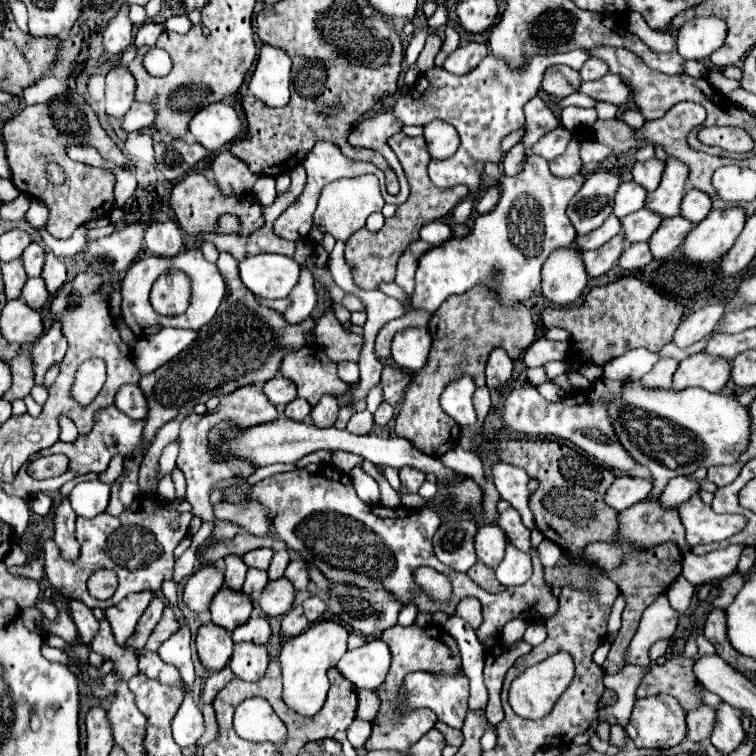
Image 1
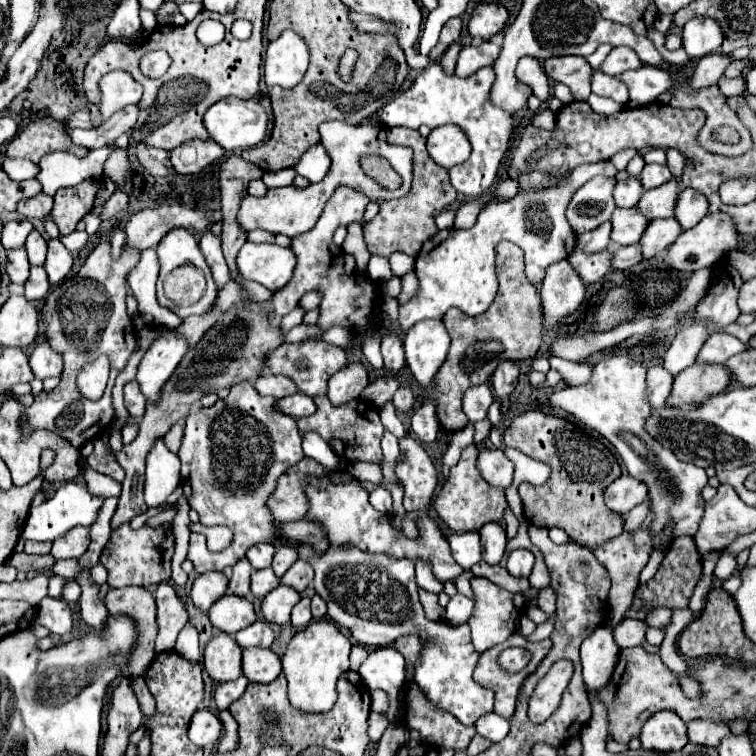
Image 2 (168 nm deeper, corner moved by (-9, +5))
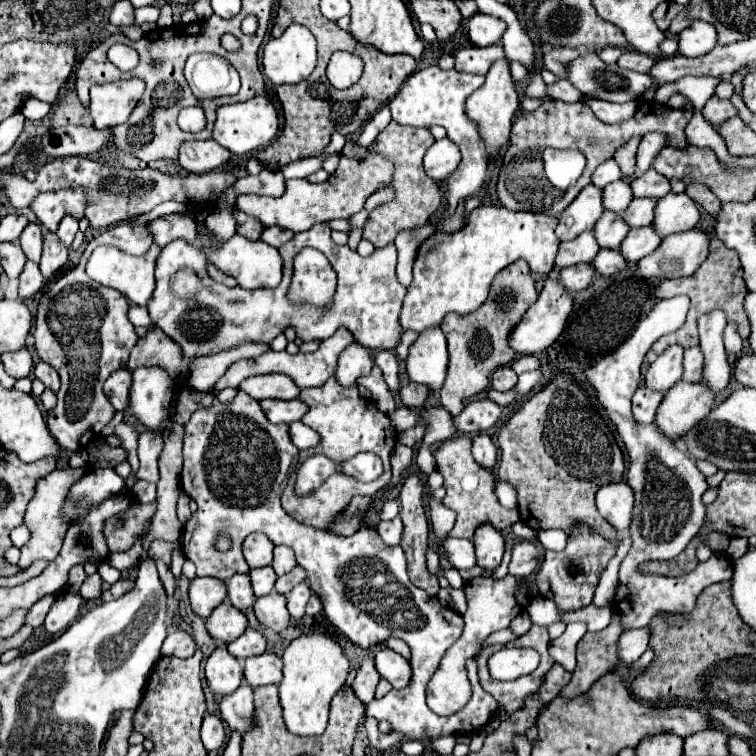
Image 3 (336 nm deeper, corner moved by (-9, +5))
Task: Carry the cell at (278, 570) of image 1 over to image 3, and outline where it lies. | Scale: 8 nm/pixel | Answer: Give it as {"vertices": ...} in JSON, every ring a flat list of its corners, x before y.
{"vertices":[[274,547,274,561,272,561,272,569,276,571,276,575,286,575,296,567,296,557,294,551,290,547]]}

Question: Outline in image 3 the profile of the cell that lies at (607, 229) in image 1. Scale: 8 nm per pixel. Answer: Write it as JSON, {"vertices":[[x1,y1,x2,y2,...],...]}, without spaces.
{"vertices":[[584,233,578,235,572,241,560,243,560,251,556,257,556,267,568,267,576,263,590,263,600,251,600,245,596,243,594,233]]}

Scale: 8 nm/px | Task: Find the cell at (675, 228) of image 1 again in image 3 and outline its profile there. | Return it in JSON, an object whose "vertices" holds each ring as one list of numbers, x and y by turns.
{"vertices":[[652,225,648,227,638,227,638,229,632,229,624,243,620,245,620,251,622,255,626,257,626,261,630,265,638,263,642,257,650,255,652,251,656,251,656,247,662,243,662,237,656,233,656,229]]}

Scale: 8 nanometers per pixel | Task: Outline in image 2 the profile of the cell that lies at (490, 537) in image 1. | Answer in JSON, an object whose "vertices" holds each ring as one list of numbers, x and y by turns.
{"vertices":[[488,523,480,531,480,541,482,541,482,559,488,565,498,565,504,549,506,549,506,531,500,523]]}

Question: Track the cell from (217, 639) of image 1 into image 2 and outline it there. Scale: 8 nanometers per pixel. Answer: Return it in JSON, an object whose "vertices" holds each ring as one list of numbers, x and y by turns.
{"vertices":[[216,635,204,649,204,669,216,683,232,681,240,675,242,649,230,635]]}

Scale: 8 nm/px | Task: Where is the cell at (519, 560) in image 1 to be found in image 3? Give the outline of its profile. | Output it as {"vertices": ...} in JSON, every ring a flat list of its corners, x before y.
{"vertices":[[514,545,512,561,510,561,510,575,516,579,526,579,538,567,538,549,536,545]]}

